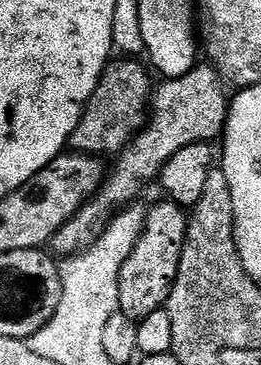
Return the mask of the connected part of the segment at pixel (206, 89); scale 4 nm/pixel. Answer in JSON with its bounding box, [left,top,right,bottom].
[49,63,228,259]

